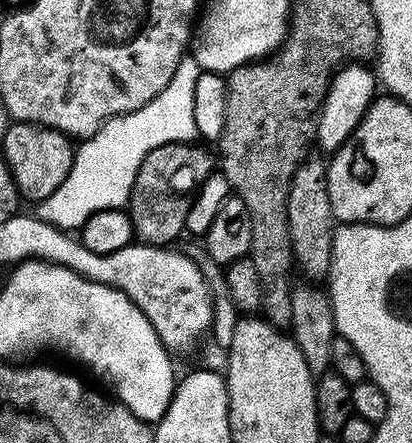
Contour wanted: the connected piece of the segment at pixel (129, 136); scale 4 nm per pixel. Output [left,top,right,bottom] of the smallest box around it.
[37,54,200,233]

